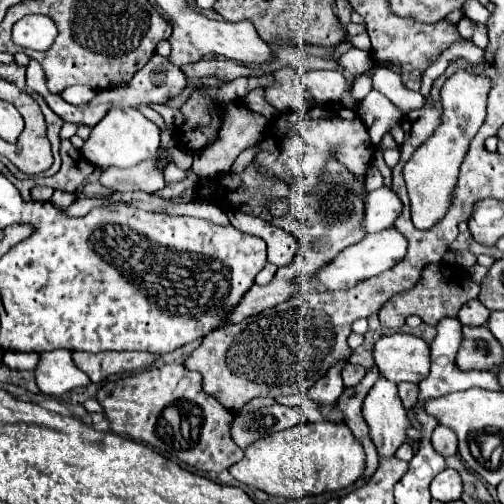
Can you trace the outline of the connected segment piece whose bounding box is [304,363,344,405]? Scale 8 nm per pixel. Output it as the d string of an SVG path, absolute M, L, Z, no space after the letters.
M344 363L334 365L328 371L328 375L324 375L324 379L318 379L318 383L316 383L316 387L312 387L312 391L304 393L304 397L310 401L316 401L318 405L334 405L344 391L342 377L340 377L342 367L344 367Z

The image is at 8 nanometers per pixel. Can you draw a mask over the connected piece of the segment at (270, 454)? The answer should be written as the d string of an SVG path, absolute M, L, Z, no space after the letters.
M304 421L302 425L258 439L244 451L244 459L232 465L228 471L236 481L256 487L268 495L300 499L354 485L364 471L364 449L344 423Z

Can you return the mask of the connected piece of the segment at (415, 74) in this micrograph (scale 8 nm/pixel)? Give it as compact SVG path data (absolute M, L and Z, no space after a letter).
M412 71L408 75L402 75L402 81L408 89L412 91L420 91L420 83L422 83L422 71Z

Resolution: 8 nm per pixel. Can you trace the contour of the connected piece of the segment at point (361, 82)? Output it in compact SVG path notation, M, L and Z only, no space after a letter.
M376 61L374 67L368 71L368 77L360 77L360 79L354 83L354 93L352 93L352 95L354 95L356 99L362 100L372 91L372 73L374 73L376 67L382 67L382 63Z

